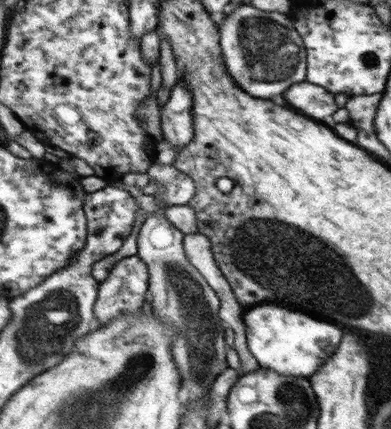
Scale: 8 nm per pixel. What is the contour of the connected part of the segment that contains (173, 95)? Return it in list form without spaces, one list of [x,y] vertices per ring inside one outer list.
[[[179,79],[170,91],[169,99],[160,109],[163,140],[181,148],[192,143],[194,121],[192,95],[184,79]]]

